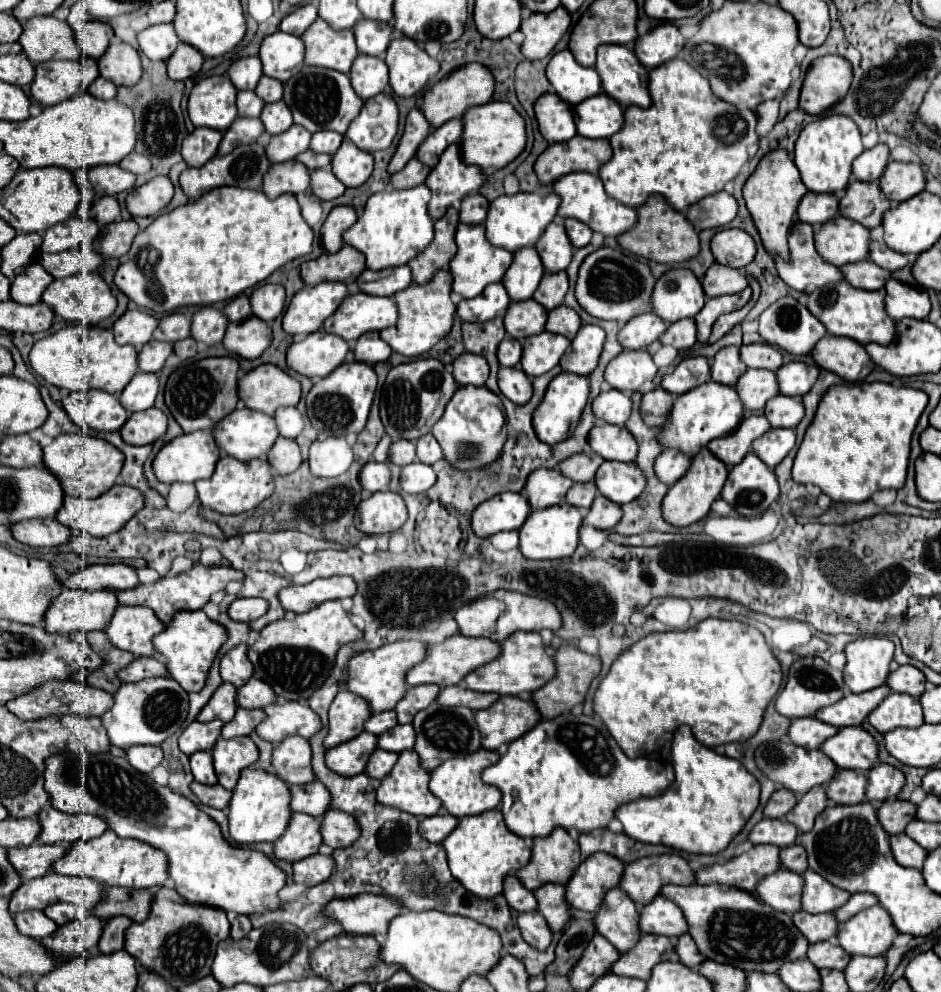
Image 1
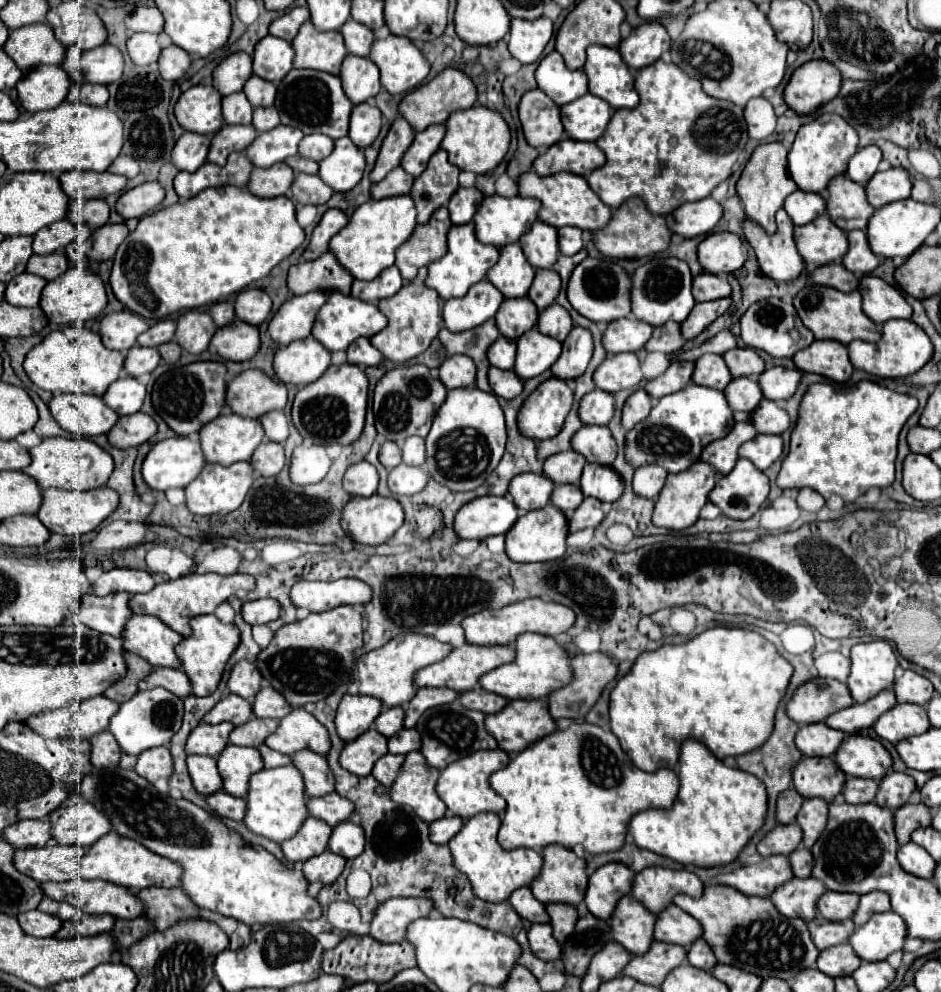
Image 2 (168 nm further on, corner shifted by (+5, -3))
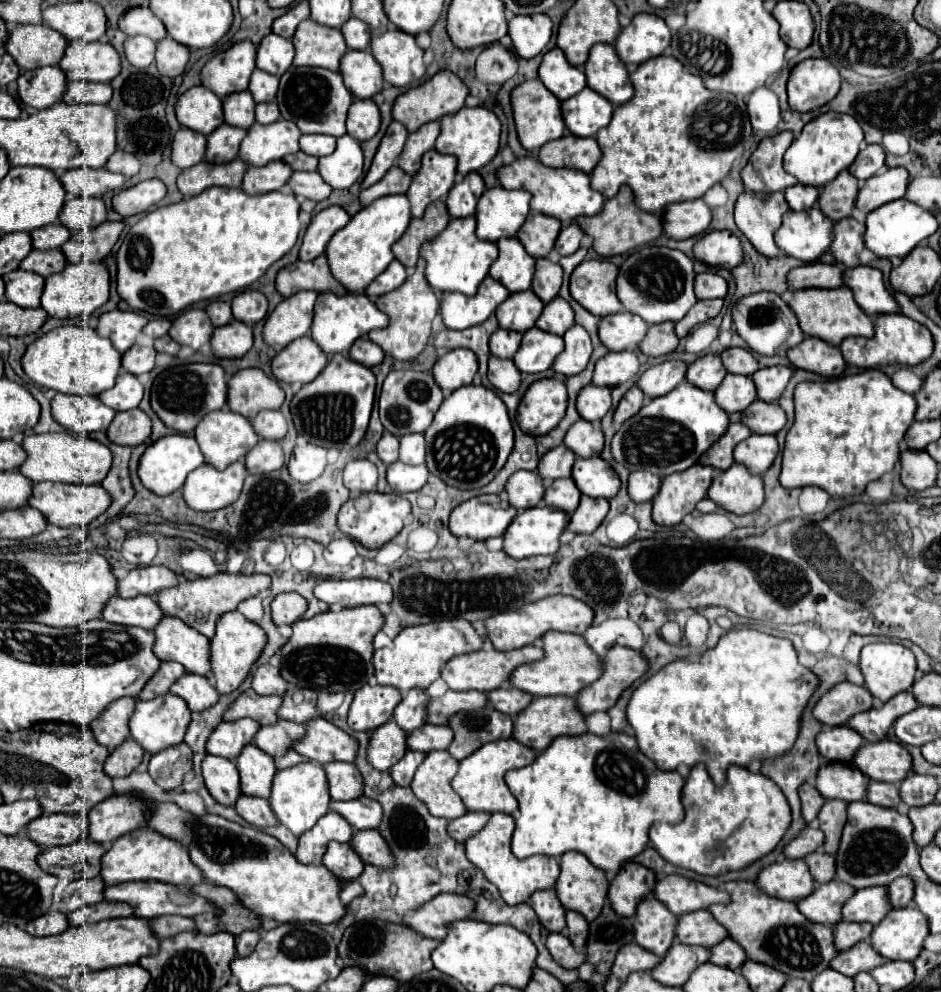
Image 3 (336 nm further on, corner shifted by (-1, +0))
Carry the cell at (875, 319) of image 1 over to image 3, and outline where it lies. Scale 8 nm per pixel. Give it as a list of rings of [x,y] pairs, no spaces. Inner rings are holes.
[[[849,286],[831,288],[831,290],[827,290],[827,288],[797,290],[793,300],[789,302],[789,306],[797,314],[799,326],[807,336],[821,338],[821,340],[825,340],[833,346],[839,346],[843,342],[843,338],[849,338],[849,336],[867,336],[867,338],[871,338],[871,334],[875,334],[873,320],[853,300],[853,292],[851,292]]]

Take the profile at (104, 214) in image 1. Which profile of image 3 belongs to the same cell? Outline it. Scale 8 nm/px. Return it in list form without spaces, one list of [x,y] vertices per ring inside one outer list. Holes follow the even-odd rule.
[[[69,198],[59,214],[59,222],[75,232],[95,228],[107,220],[107,210],[101,198]]]

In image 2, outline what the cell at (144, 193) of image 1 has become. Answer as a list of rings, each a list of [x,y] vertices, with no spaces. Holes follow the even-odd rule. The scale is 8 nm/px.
[[[149,181],[125,191],[115,203],[115,209],[123,219],[131,219],[131,217],[139,219],[151,213],[155,207],[159,207],[163,197],[165,197],[163,187],[157,181]]]

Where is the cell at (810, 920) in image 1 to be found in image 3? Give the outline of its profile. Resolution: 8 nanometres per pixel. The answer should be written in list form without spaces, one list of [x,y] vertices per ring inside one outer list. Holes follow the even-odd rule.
[[[837,922],[833,928],[833,938],[837,950],[849,950],[859,940],[867,940],[871,936],[873,926],[869,922]]]

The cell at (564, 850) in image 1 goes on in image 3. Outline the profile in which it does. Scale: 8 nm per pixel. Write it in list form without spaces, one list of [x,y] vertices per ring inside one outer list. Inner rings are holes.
[[[567,852],[559,860],[561,874],[555,882],[555,892],[565,910],[581,912],[589,922],[595,920],[607,898],[607,876],[595,868],[583,854]]]

